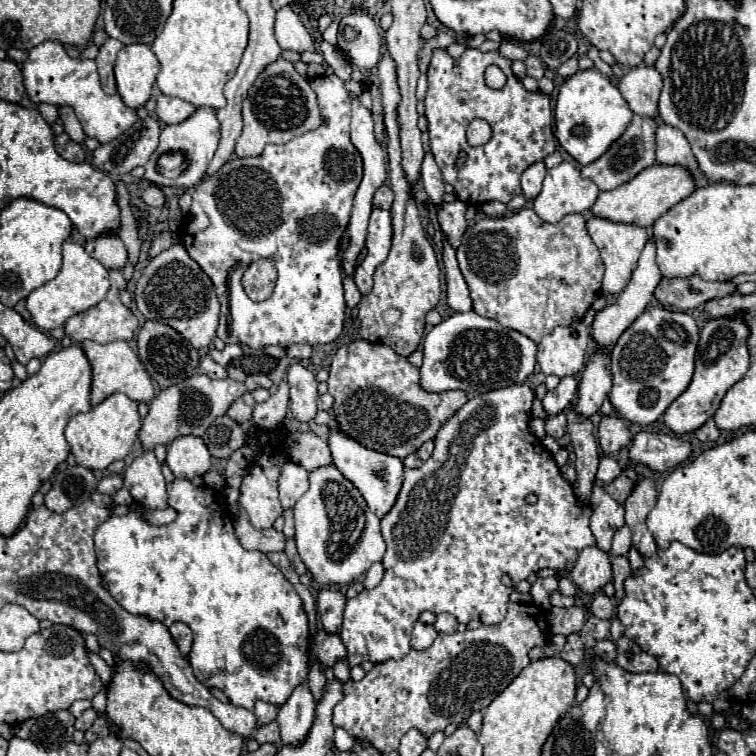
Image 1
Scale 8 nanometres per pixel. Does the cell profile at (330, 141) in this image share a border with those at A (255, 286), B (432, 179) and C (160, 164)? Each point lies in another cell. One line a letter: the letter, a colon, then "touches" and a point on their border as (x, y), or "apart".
A: touches (274, 283)
B: apart
C: touches (199, 182)

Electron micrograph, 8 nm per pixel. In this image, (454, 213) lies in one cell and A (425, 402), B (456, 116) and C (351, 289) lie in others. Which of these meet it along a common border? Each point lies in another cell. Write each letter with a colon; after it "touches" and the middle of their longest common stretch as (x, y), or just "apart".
A: apart
B: touches (462, 202)
C: apart

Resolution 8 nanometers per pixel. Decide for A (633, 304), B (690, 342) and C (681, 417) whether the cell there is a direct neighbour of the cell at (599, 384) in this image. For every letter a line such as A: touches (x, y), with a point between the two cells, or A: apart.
A: touches (602, 352)
B: touches (610, 376)
C: apart

